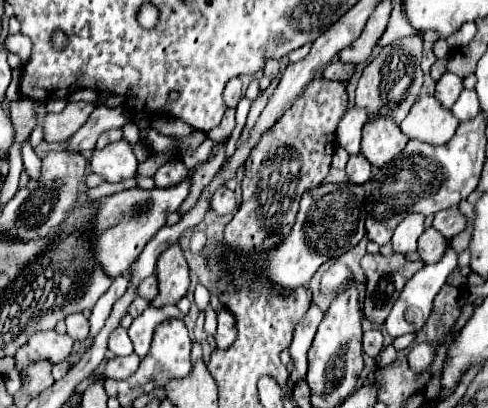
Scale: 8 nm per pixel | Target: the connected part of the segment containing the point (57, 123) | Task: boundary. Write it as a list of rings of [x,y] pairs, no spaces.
[[[68,103],[62,113],[48,113],[42,121],[44,141],[64,143],[70,135],[74,135],[94,111],[92,103]]]

